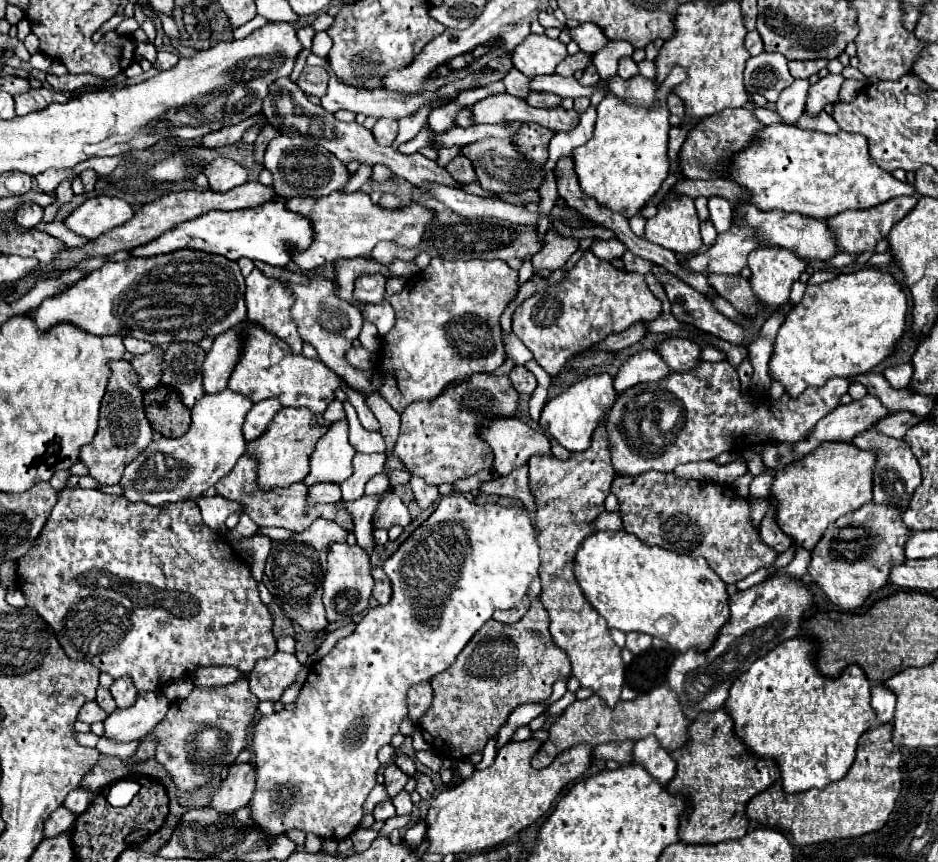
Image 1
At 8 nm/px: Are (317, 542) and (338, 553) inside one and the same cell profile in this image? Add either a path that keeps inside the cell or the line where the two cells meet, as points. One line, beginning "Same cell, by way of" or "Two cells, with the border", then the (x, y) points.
Two cells, with the border (328, 623), (326, 610), (324, 609), (322, 601), (322, 583), (324, 575), (326, 574), (328, 568), (327, 558), (329, 546), (335, 542), (346, 543)

